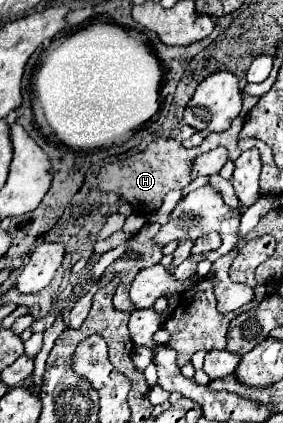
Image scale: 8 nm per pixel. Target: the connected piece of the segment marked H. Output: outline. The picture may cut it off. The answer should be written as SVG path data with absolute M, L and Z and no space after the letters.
M236 117L230 125L230 129L226 129L224 133L212 133L208 135L202 145L198 147L192 147L192 149L184 149L180 141L176 139L156 139L152 141L142 153L134 155L134 157L128 157L124 161L118 161L118 163L108 163L100 169L98 173L98 189L100 191L112 191L116 195L120 195L124 201L128 201L136 213L142 213L142 215L150 215L154 213L156 209L160 209L164 197L168 191L172 189L184 189L188 183L192 183L192 177L190 177L190 165L192 165L192 157L198 157L200 153L206 153L206 151L212 151L216 147L226 147L230 151L230 155L238 157L242 151L238 151L238 133L242 129L242 123L244 119L242 117Z

